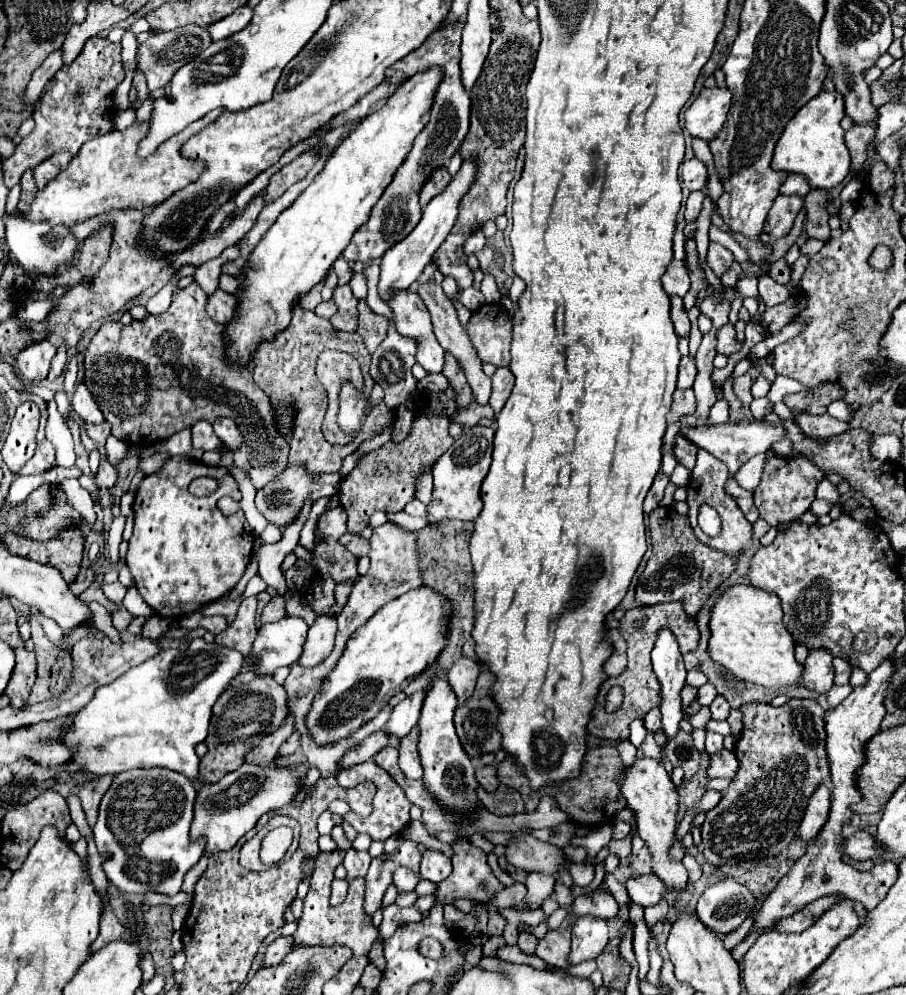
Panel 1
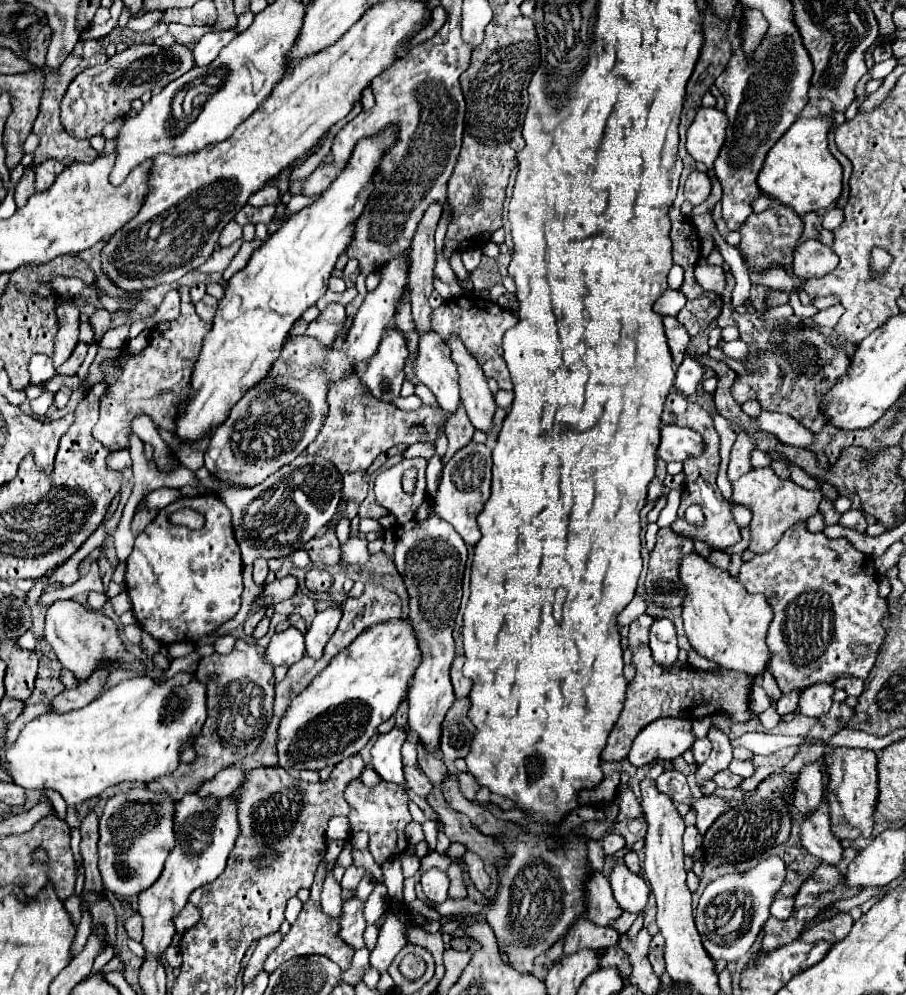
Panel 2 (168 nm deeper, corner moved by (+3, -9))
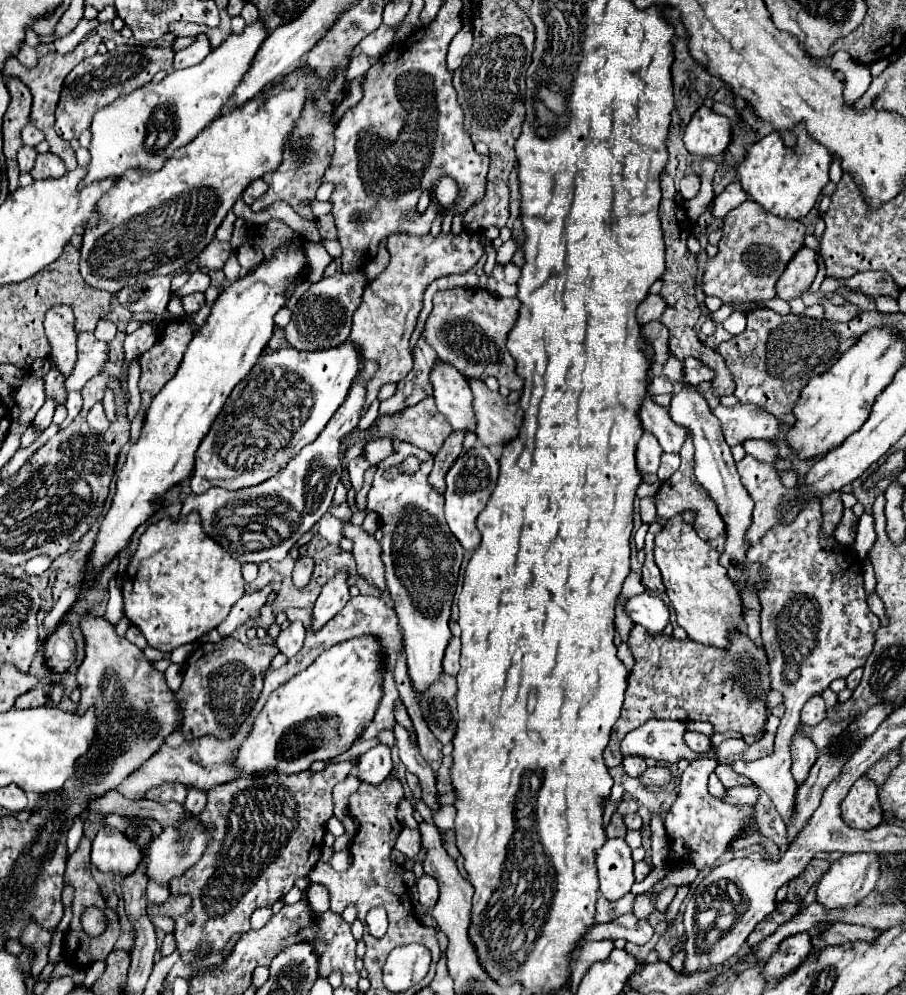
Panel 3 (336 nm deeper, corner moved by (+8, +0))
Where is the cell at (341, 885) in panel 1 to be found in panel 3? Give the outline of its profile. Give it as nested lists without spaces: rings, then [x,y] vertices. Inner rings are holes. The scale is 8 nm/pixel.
[[[311,883],[309,887],[309,905],[313,907],[313,913],[321,915],[329,909],[329,891],[325,885]]]

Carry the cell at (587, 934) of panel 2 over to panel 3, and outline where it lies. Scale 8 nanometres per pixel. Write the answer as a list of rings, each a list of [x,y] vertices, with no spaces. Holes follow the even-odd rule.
[[[623,915],[611,923],[593,925],[587,935],[583,935],[583,941],[603,941],[603,939],[625,939],[637,945],[643,945],[651,939],[653,927],[647,921],[637,919],[635,915]]]

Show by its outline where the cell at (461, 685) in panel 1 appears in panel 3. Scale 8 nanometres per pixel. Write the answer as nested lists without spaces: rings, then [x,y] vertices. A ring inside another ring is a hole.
[[[451,637],[449,649],[443,659],[443,671],[451,677],[455,677],[459,671],[459,655],[461,655],[461,641],[459,641],[459,637]]]

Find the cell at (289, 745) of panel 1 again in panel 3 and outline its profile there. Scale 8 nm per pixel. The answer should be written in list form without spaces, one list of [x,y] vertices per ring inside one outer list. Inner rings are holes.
[[[343,761],[343,763],[329,763],[329,765],[325,765],[325,769],[323,771],[319,771],[319,773],[313,773],[313,771],[301,771],[301,773],[293,773],[293,775],[281,775],[281,773],[265,773],[265,775],[257,775],[257,773],[247,773],[247,775],[241,775],[241,777],[237,777],[237,779],[233,779],[233,781],[229,781],[229,783],[221,783],[221,785],[217,785],[217,787],[213,787],[211,789],[211,793],[209,793],[209,803],[207,803],[207,807],[205,807],[205,811],[201,813],[201,819],[205,821],[205,823],[209,823],[209,825],[213,825],[215,827],[215,841],[213,841],[213,845],[209,847],[209,851],[201,857],[201,861],[197,863],[197,867],[191,867],[181,879],[175,879],[173,881],[173,887],[171,887],[171,891],[173,893],[189,893],[191,897],[193,897],[193,909],[187,913],[187,915],[183,915],[183,917],[179,917],[177,921],[175,921],[175,941],[177,941],[177,951],[179,951],[179,955],[181,955],[181,959],[185,961],[185,957],[189,955],[189,953],[197,953],[199,949],[205,949],[205,951],[223,951],[225,949],[225,945],[229,943],[229,939],[237,933],[237,931],[249,931],[251,927],[249,927],[249,919],[251,919],[251,913],[255,911],[255,909],[259,909],[259,907],[273,907],[273,903],[277,903],[291,887],[293,887],[293,883],[295,883],[295,879],[299,879],[299,877],[307,877],[309,875],[309,871],[315,867],[315,863],[319,861],[319,857],[321,857],[321,849],[323,849],[323,837],[325,837],[325,825],[327,825],[327,819],[333,815],[333,787],[339,783],[339,781],[343,781],[349,773],[351,773],[351,769],[353,769],[353,763],[351,761]]]

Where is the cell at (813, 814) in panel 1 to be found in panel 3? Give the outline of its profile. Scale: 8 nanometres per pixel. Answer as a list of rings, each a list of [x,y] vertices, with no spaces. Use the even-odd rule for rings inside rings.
[[[795,733],[795,737],[791,739],[791,757],[793,757],[791,773],[793,773],[793,779],[797,785],[801,785],[807,779],[809,769],[813,767],[817,755],[819,755],[819,751],[813,745],[813,741],[807,735]]]

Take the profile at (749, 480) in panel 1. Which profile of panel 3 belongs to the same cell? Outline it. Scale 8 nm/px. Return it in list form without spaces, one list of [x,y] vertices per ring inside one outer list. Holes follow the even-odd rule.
[[[735,405],[735,407],[715,407],[713,415],[721,421],[723,435],[729,447],[743,443],[747,439],[773,439],[781,433],[783,421],[763,411],[757,405]]]

